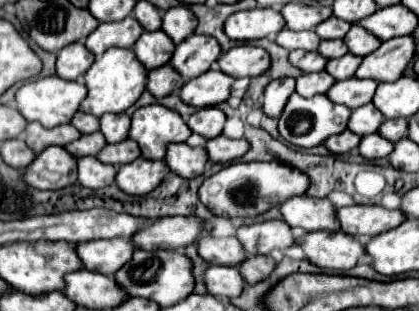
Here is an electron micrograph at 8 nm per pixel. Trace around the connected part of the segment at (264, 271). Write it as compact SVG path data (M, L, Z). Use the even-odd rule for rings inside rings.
M259 255L259 257L249 257L249 259L239 267L239 271L241 271L241 275L245 277L247 283L255 285L255 283L267 279L267 277L273 273L275 265L277 265L277 263L275 263L273 257L261 257L261 255Z

